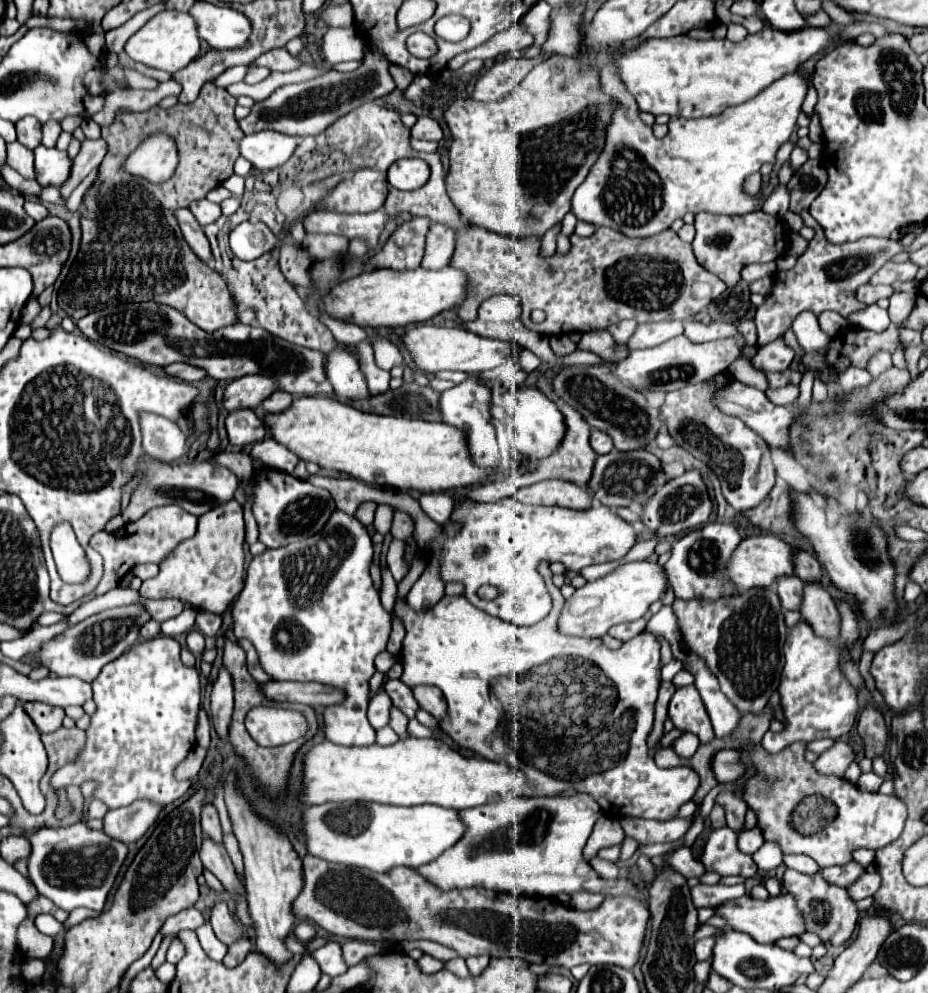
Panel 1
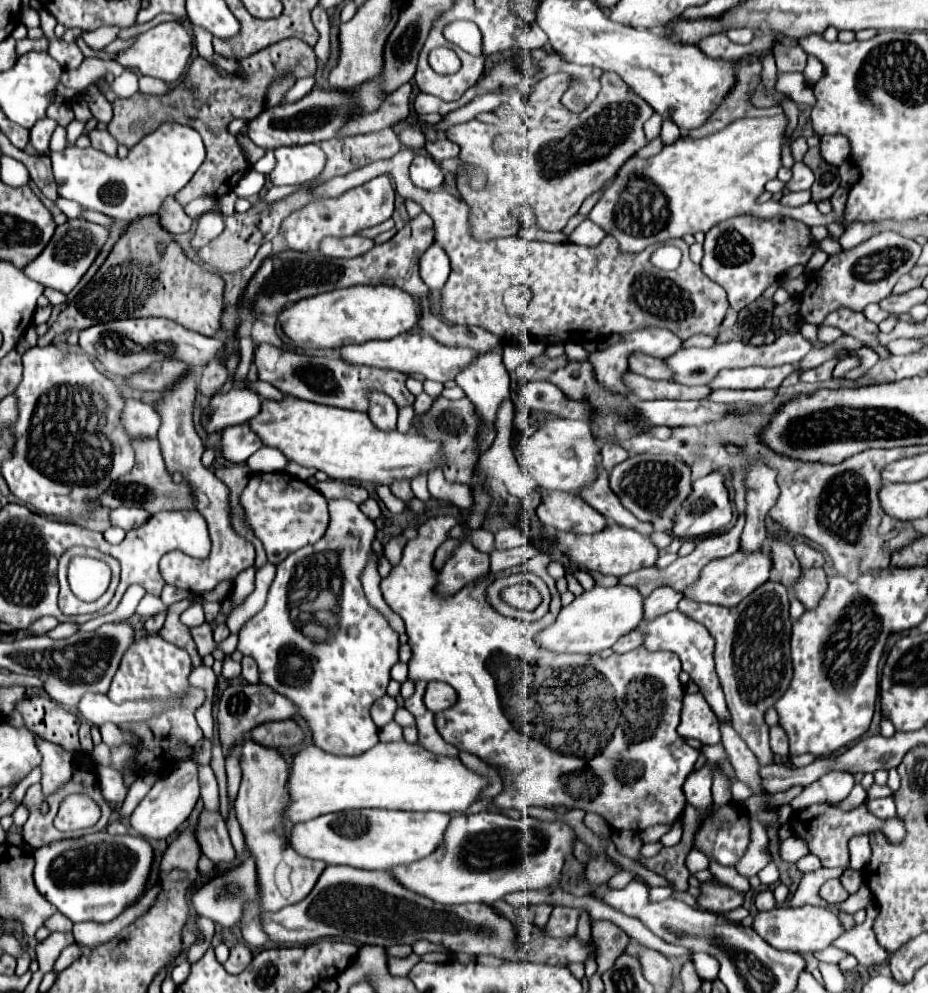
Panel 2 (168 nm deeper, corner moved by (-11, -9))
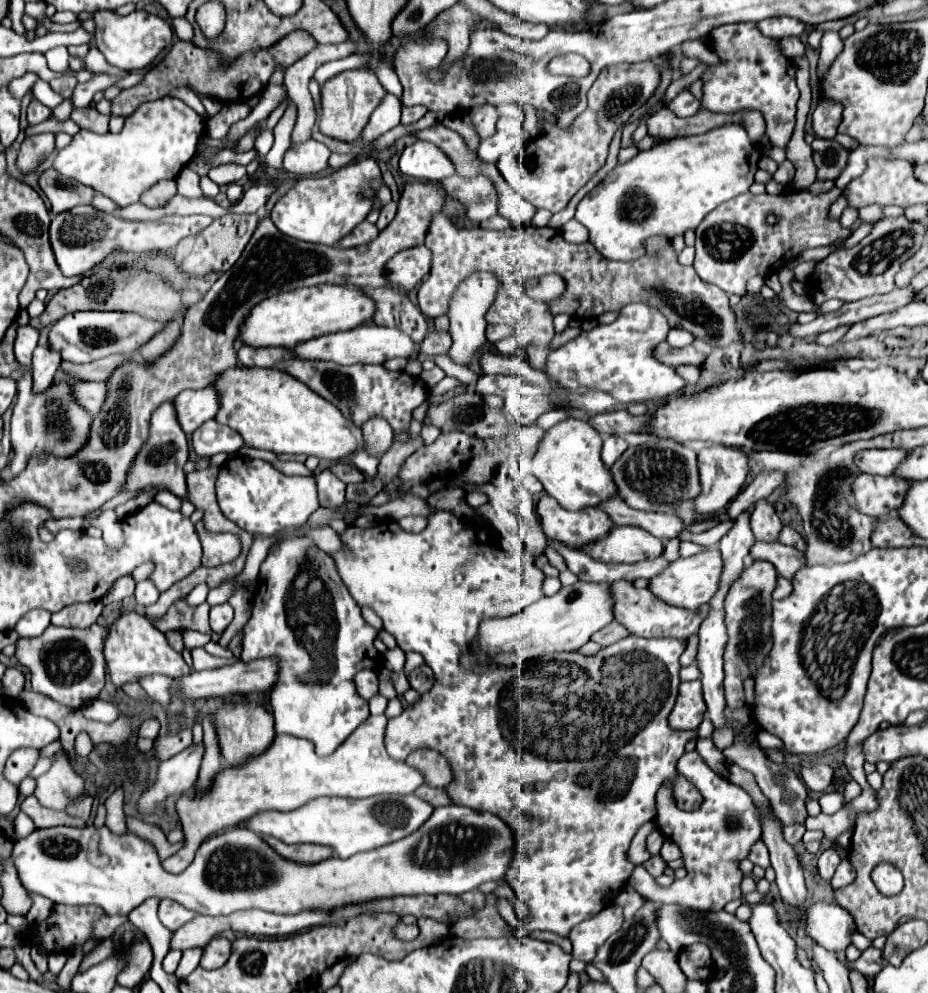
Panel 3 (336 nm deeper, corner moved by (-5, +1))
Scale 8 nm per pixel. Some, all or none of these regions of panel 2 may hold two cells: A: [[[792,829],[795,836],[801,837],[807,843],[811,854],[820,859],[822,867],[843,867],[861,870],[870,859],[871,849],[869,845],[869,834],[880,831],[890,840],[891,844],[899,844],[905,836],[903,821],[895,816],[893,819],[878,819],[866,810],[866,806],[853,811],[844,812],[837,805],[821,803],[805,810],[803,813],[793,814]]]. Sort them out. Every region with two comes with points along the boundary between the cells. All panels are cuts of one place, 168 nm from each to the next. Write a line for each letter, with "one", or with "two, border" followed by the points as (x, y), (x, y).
A: two, border (867, 835), (865, 833), (858, 833), (847, 843), (849, 854), (848, 866)

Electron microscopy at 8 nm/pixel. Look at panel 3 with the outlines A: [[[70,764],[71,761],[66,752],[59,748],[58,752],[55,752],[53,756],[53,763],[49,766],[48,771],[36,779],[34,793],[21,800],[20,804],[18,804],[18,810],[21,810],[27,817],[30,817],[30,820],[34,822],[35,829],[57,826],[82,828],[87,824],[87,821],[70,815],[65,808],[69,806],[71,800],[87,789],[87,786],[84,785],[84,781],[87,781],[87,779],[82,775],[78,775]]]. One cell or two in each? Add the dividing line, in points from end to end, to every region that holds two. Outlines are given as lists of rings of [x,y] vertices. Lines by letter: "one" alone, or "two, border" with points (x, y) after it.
A: two, border (34, 794), (36, 799), (44, 806), (55, 809), (64, 808)

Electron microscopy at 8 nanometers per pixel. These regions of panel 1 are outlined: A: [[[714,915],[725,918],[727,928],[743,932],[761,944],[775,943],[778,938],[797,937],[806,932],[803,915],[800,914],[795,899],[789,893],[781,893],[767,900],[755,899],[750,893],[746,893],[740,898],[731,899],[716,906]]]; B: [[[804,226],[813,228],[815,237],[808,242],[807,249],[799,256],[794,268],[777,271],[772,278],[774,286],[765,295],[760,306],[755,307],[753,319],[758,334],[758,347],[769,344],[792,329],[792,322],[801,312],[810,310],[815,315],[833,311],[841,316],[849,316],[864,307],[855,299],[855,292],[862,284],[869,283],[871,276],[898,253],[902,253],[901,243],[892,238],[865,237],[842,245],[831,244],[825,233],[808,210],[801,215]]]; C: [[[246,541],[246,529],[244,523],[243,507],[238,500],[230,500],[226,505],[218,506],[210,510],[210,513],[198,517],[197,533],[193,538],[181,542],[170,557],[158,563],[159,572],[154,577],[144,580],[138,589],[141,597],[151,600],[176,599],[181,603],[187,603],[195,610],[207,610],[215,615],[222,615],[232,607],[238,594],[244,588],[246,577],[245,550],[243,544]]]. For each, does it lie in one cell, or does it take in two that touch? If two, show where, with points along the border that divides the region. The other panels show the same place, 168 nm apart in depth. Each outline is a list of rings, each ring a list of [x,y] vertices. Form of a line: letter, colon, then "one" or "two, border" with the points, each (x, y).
A: one
B: one
C: one

